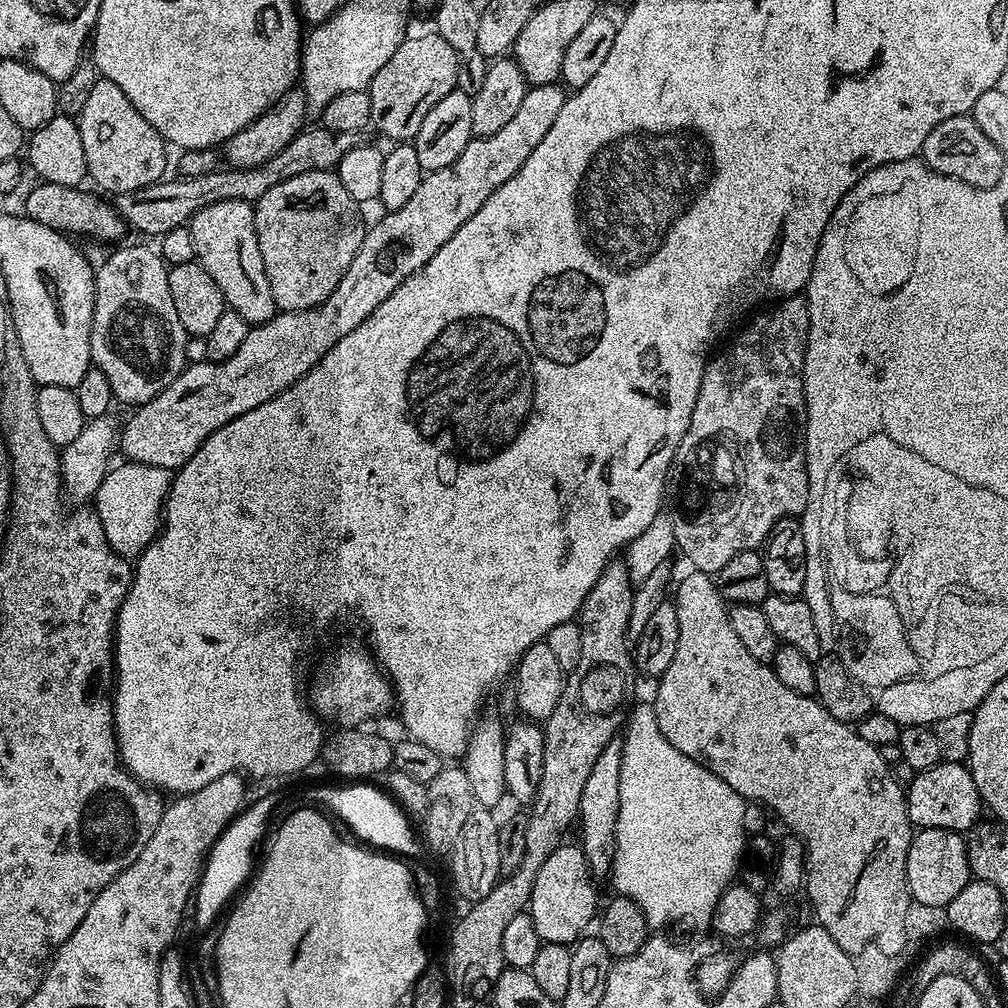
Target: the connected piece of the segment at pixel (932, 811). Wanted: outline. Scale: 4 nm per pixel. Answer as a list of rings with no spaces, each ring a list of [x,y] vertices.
[[[941,762],[911,778],[913,780],[906,784],[908,817],[917,829],[933,828],[964,834],[981,819],[982,801],[978,786],[974,786],[972,773],[963,763]]]

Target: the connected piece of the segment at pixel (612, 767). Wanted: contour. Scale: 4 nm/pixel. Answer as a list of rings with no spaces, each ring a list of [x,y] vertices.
[[[619,739],[611,740],[602,750],[602,754],[598,754],[598,762],[594,762],[594,770],[590,770],[590,778],[586,778],[586,787],[582,790],[578,817],[578,829],[580,828],[578,846],[584,852],[588,868],[596,878],[611,877],[614,866],[623,749],[624,745]]]

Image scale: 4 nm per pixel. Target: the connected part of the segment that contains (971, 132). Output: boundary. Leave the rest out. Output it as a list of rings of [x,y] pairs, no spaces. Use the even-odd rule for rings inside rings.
[[[965,114],[946,118],[926,134],[926,142],[922,149],[922,159],[929,168],[938,174],[946,174],[950,178],[958,178],[970,186],[990,188],[994,186],[1002,175],[1006,154],[982,130],[978,130],[978,122],[972,120],[971,115]]]

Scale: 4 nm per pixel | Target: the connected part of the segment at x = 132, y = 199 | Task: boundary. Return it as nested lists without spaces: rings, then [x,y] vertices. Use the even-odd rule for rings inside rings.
[[[308,126],[301,130],[289,144],[282,146],[282,150],[278,150],[278,154],[274,154],[274,158],[262,162],[262,166],[254,166],[253,168],[220,166],[217,167],[216,171],[210,174],[202,174],[198,178],[190,178],[189,176],[175,178],[176,180],[165,178],[145,188],[119,193],[115,197],[114,207],[131,231],[133,228],[136,232],[145,232],[148,236],[159,238],[165,236],[170,230],[187,225],[195,212],[219,200],[247,200],[255,202],[262,198],[262,194],[266,194],[266,190],[274,190],[274,186],[278,186],[278,182],[286,182],[286,178],[298,178],[298,174],[326,172],[335,169],[336,163],[342,158],[342,154],[346,154],[346,150],[354,150],[354,146],[361,143],[361,140],[362,136],[359,132],[337,133],[319,126],[313,126],[313,128]]]

